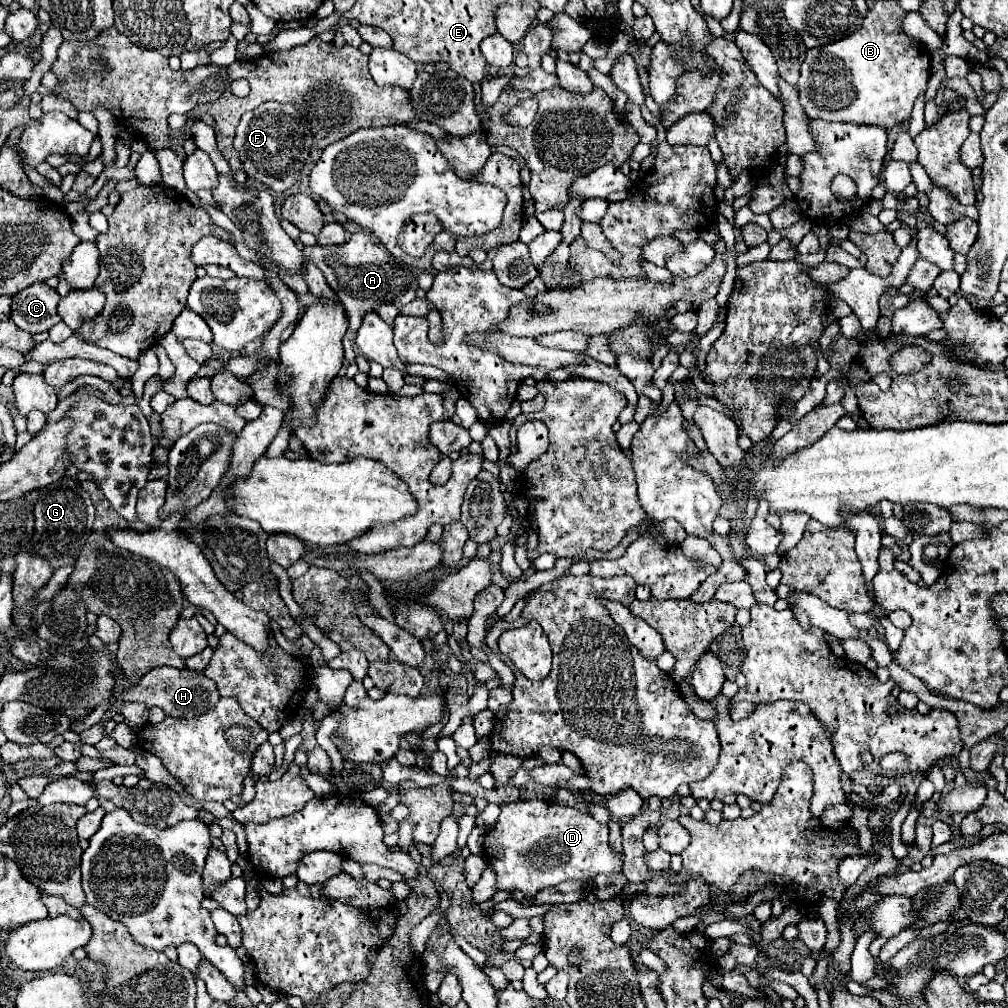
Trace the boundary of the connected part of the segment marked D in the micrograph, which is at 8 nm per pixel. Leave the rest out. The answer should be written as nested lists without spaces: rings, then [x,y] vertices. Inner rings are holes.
[[[555,800],[501,804],[501,816],[487,832],[483,848],[487,862],[497,872],[497,888],[521,890],[525,898],[565,880],[591,880],[599,874],[617,876],[623,870],[623,856],[609,846],[607,824]]]

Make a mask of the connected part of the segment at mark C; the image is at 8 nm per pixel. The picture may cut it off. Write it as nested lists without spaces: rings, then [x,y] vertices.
[[[45,282],[31,284],[29,288],[17,292],[11,304],[11,320],[17,328],[27,332],[47,332],[61,318],[57,316],[59,294],[51,290]]]

